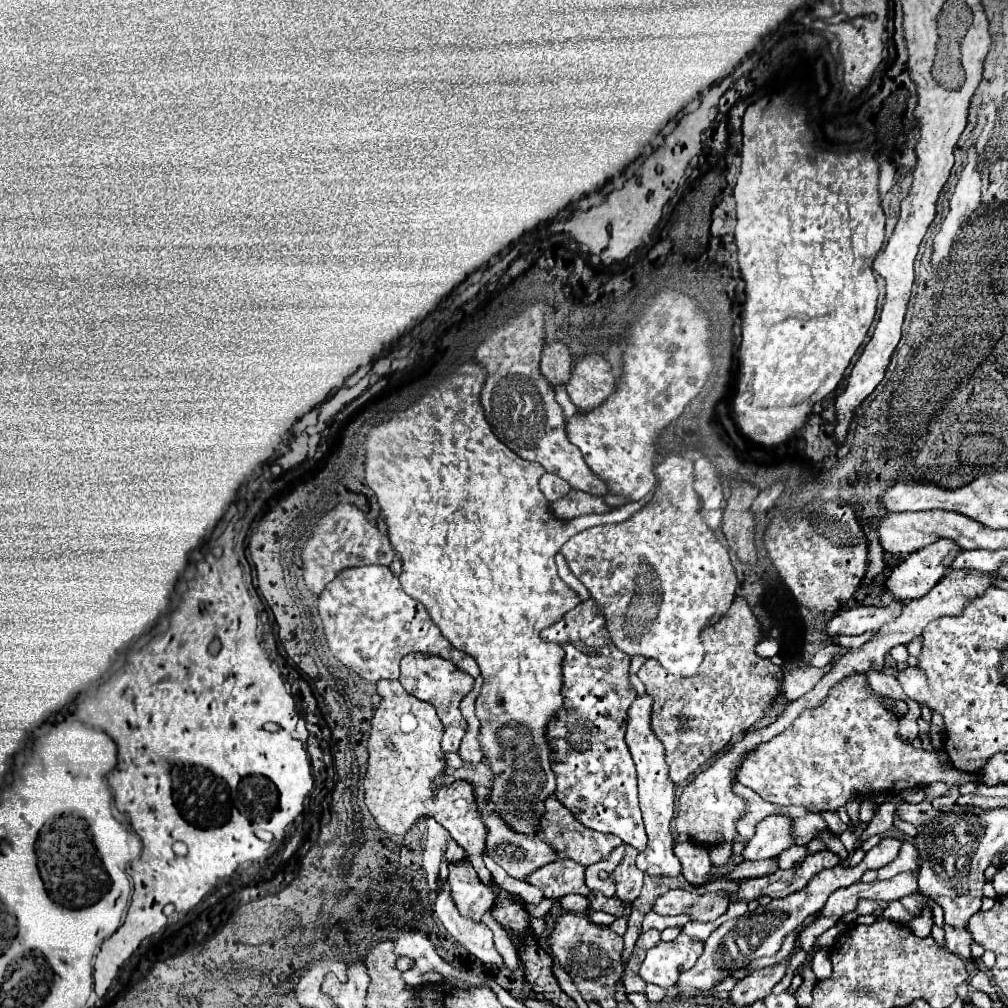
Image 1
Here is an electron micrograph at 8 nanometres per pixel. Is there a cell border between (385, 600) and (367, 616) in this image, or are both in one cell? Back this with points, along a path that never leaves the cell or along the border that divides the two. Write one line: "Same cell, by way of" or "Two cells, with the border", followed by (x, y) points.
Same cell, by way of (378, 611)

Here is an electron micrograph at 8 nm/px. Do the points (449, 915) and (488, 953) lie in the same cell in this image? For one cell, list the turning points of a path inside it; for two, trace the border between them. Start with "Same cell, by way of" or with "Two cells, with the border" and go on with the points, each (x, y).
Same cell, by way of (485, 953)

